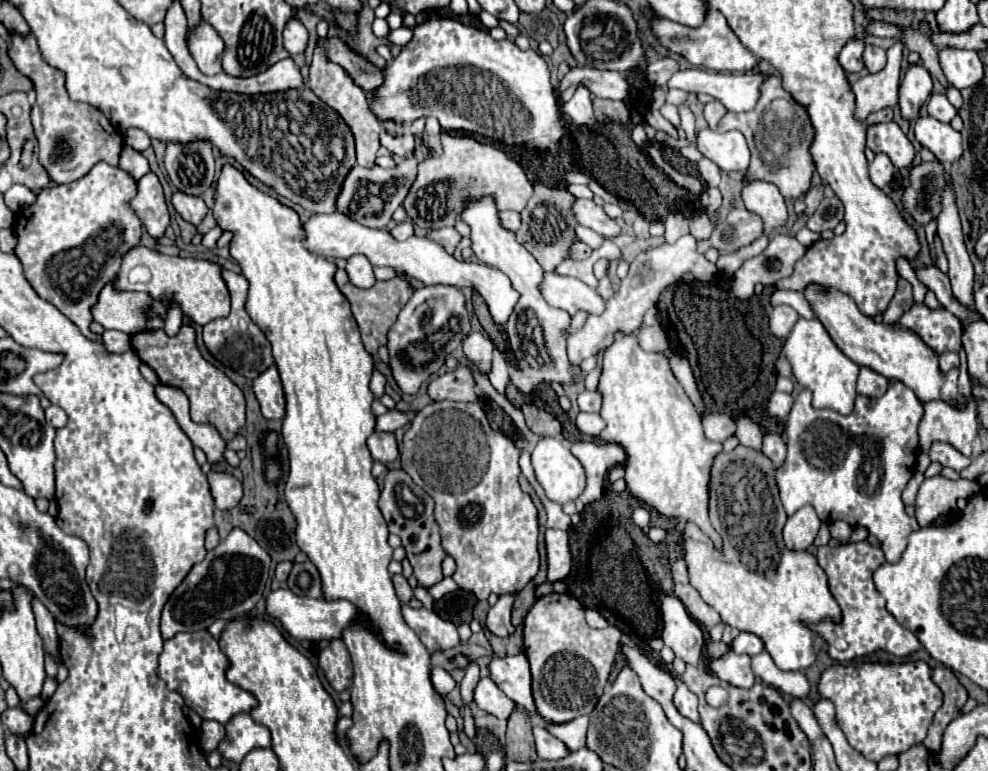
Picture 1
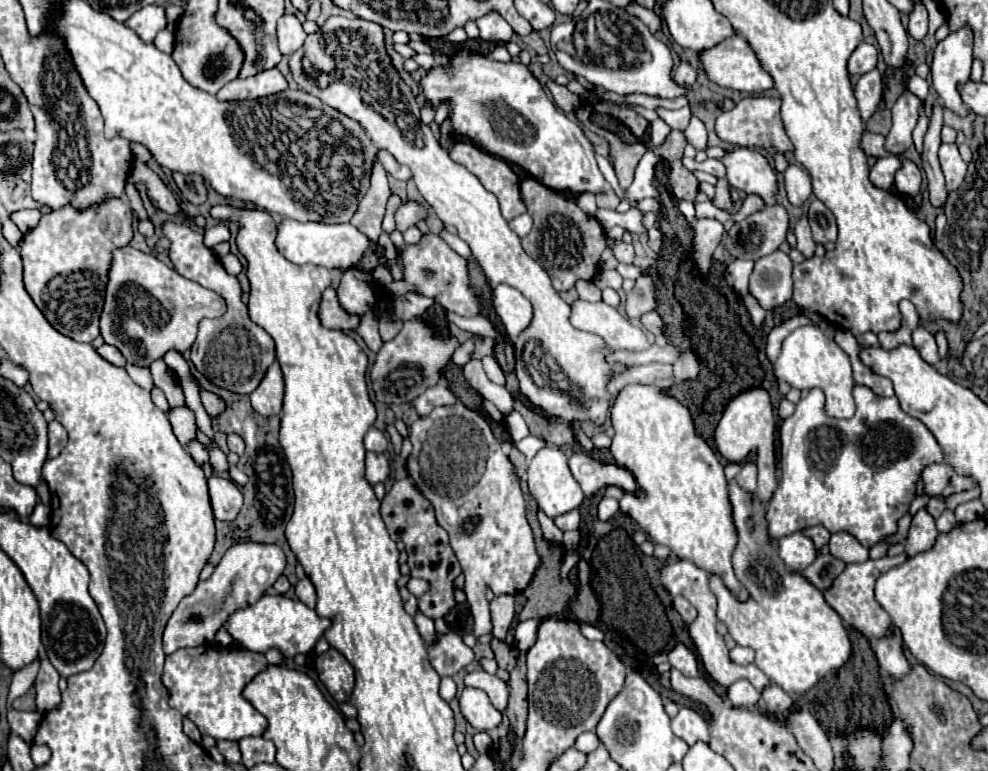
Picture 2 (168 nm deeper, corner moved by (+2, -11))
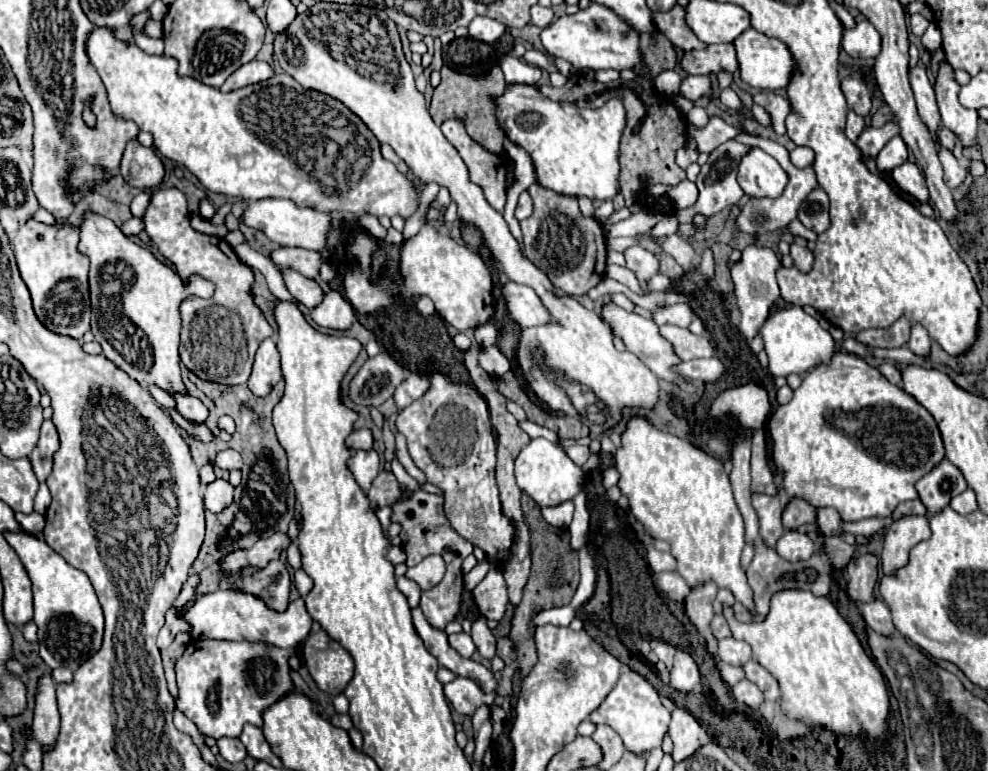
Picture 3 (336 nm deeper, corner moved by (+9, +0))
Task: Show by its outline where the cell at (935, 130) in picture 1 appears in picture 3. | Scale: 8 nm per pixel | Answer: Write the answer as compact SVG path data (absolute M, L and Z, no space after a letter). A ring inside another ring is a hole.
M939 149L939 159L943 163L943 169L945 169L945 183L951 187L951 189L957 189L963 185L965 181L965 175L967 175L967 169L963 167L963 163L959 163L953 153L949 149Z

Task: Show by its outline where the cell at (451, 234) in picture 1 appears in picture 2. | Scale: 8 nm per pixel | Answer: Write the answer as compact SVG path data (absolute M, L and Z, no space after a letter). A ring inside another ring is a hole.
M424 234L418 244L406 246L402 250L402 278L390 284L390 288L400 288L402 294L416 292L422 296L434 296L436 302L448 312L456 312L460 316L476 316L480 312L480 298L468 286L470 284L468 284L466 260L458 256L438 234ZM424 270L434 272L430 282L428 276L424 276Z

